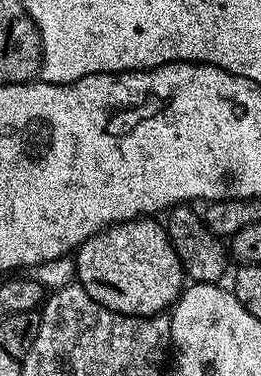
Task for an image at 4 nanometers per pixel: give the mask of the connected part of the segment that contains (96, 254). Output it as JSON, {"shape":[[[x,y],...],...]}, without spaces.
{"shape":[[[152,216],[120,221],[87,239],[75,253],[75,281],[103,307],[125,317],[154,317],[181,296],[187,278],[164,224]]]}

